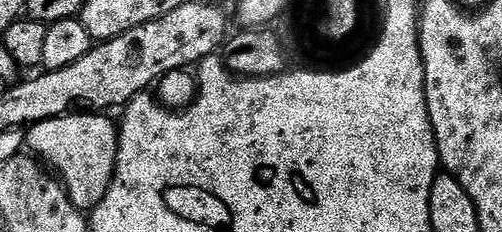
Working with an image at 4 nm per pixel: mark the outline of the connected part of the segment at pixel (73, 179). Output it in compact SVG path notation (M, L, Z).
M73 113L67 117L47 119L45 123L34 123L30 128L31 154L55 172L64 188L68 190L70 201L85 213L91 213L102 201L102 197L106 197L116 172L116 154L120 137L117 124L111 123L108 118L104 113Z

